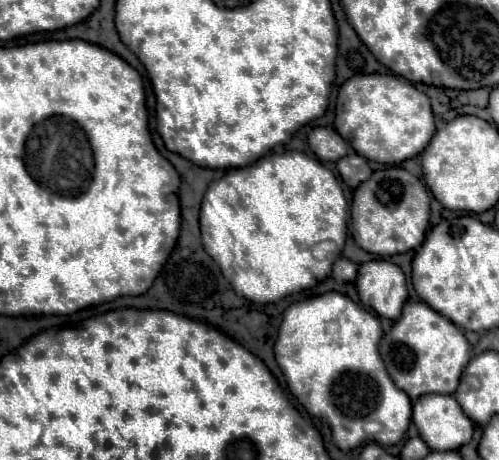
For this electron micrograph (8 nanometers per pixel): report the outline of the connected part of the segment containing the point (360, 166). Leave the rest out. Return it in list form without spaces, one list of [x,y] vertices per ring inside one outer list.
[[[349,153],[345,157],[341,157],[337,161],[337,171],[341,175],[341,179],[349,185],[349,187],[357,187],[359,183],[363,183],[367,177],[371,177],[371,167],[367,165],[367,161],[363,157],[359,157],[357,153]]]

